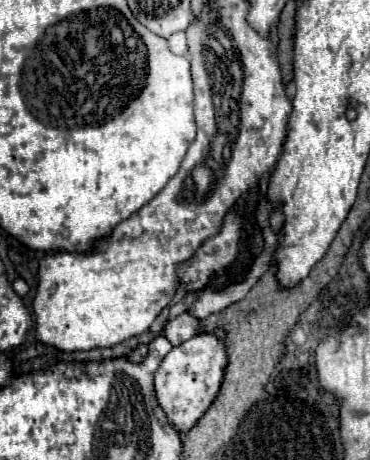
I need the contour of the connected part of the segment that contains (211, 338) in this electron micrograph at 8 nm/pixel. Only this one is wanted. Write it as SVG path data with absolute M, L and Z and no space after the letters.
M213 333L191 337L189 341L173 347L165 355L155 373L155 393L161 409L165 411L171 425L179 433L187 433L199 421L199 417L209 409L219 391L225 365L227 357L223 341L219 341Z

